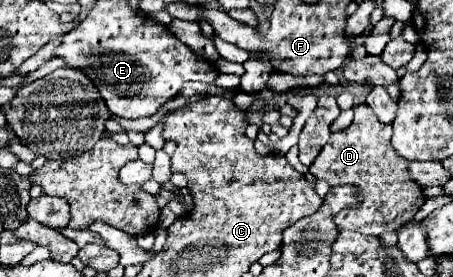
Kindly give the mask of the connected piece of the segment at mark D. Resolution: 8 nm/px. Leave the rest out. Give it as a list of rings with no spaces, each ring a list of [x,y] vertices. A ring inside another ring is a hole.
[[[365,103],[355,105],[353,111],[353,123],[343,131],[331,133],[331,139],[321,149],[309,171],[315,175],[315,179],[323,179],[331,187],[353,183],[361,189],[363,203],[359,207],[343,209],[335,215],[335,223],[339,229],[357,231],[363,235],[383,235],[399,231],[401,227],[411,223],[415,213],[423,207],[423,187],[409,177],[409,161],[399,157],[391,147],[391,125],[377,121],[373,109],[369,109],[369,105]]]

